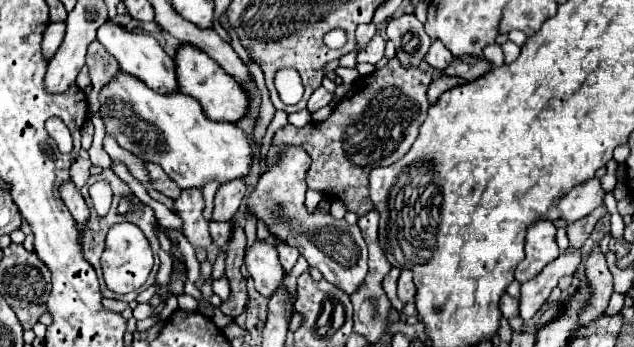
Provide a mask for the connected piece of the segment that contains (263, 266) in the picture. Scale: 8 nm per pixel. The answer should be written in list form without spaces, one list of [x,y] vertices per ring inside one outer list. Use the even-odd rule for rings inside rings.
[[[255,242],[247,250],[245,264],[255,282],[255,290],[261,296],[271,298],[275,290],[281,286],[283,276],[285,276],[285,270],[281,268],[275,246],[269,242]]]

